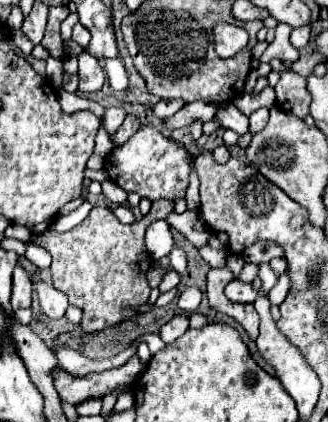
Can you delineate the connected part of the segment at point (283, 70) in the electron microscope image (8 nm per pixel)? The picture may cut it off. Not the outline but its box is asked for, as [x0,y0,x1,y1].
[270,58,312,120]

